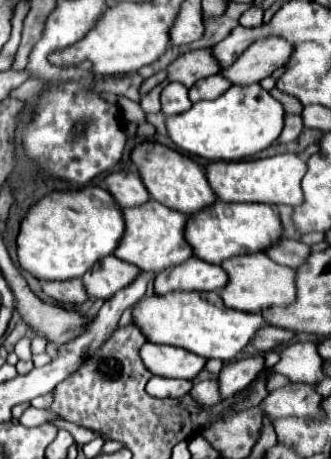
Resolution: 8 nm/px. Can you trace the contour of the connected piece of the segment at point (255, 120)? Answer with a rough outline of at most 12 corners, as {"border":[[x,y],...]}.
{"border":[[260,84],[166,118],[178,150],[244,160],[284,128]]}

